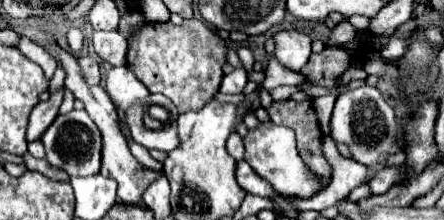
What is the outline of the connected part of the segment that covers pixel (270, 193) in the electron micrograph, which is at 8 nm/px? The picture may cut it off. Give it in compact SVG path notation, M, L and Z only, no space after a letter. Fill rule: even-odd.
M237 161L235 167L235 177L237 183L241 185L241 189L245 189L247 193L259 195L259 197L275 197L275 189L271 189L271 185L267 185L263 179L259 179L259 175L249 167L247 161Z

